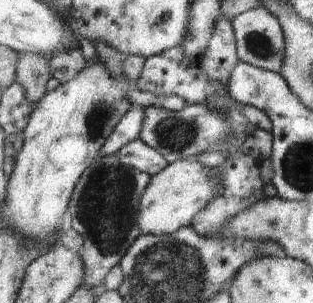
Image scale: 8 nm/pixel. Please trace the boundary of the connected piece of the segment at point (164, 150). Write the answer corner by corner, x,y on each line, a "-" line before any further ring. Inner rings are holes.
189,104
181,111
171,111
163,106
147,106
145,123
140,139
164,155
172,164
201,155
203,151
221,151
222,143
230,136
230,122
224,113
205,104

